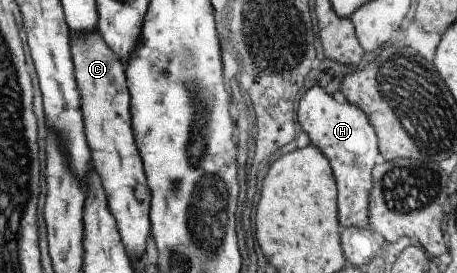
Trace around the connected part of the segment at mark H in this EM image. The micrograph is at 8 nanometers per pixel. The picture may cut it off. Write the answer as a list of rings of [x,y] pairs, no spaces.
[[[319,86],[311,87],[301,95],[297,101],[297,122],[301,130],[307,134],[309,143],[321,151],[321,155],[329,162],[331,173],[336,185],[336,213],[341,228],[354,227],[368,229],[369,189],[373,187],[371,169],[375,167],[375,155],[377,155],[377,139],[373,133],[372,125],[361,109],[350,103],[337,103],[333,96],[327,95]]]

